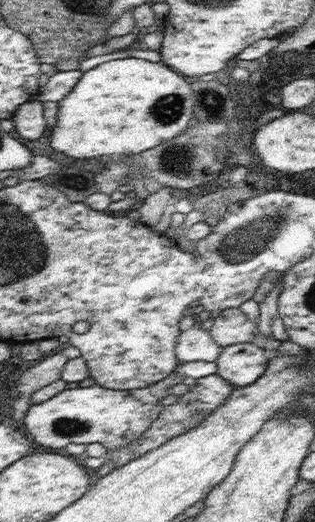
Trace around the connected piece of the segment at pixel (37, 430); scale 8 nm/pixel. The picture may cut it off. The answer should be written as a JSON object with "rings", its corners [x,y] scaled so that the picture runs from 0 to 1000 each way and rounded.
{"rings":[[[610,692],[575,695],[559,701],[552,715],[463,743],[356,747],[302,736],[286,741],[210,745],[159,766],[98,776],[73,803],[73,820],[102,845],[133,854],[203,858],[229,847],[276,852],[317,849],[343,860],[343,870],[356,870],[375,856],[410,856],[463,828],[521,785],[508,766],[527,761],[537,747],[571,734],[578,724],[600,720],[632,726],[686,713],[686,692]]]}

